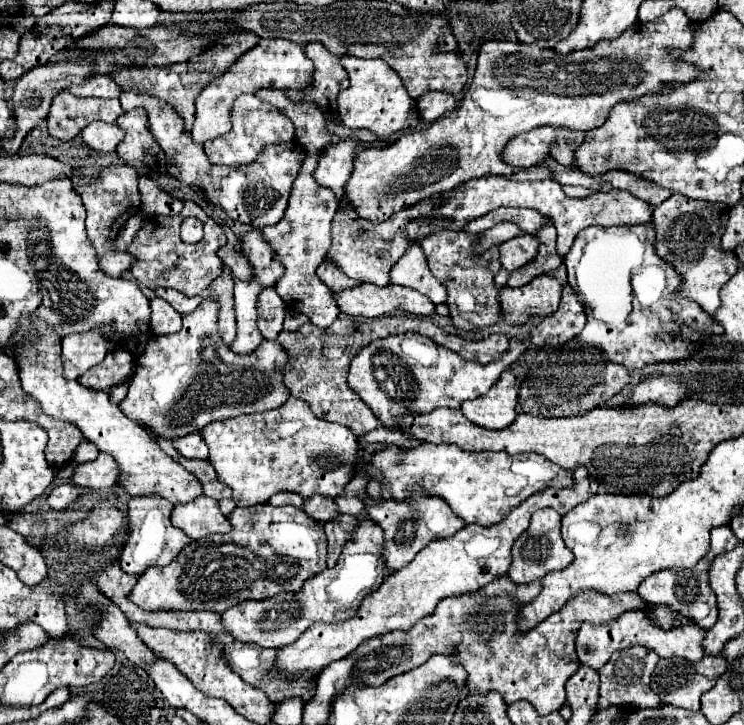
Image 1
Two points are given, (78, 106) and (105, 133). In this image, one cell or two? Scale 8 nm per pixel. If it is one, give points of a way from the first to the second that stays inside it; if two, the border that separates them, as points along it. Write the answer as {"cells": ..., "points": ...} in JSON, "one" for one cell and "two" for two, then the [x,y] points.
{"cells":"two","points":[[80,137],[83,128],[86,128],[87,126],[89,126],[89,124],[92,124],[93,122],[103,121],[108,123],[116,123]]}

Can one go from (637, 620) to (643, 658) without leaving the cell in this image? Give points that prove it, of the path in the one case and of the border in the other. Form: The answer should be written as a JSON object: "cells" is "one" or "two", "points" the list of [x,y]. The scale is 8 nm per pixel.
{"cells":"two","points":[[599,671],[609,661],[611,654],[631,646],[646,646],[654,650],[660,658]]}

